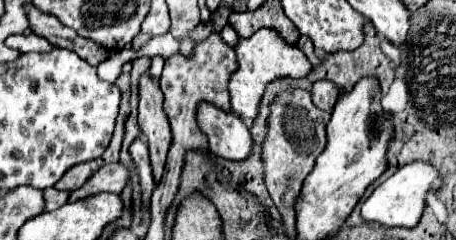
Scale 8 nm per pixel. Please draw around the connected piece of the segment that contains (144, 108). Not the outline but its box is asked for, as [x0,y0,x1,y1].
[139,73,173,183]

